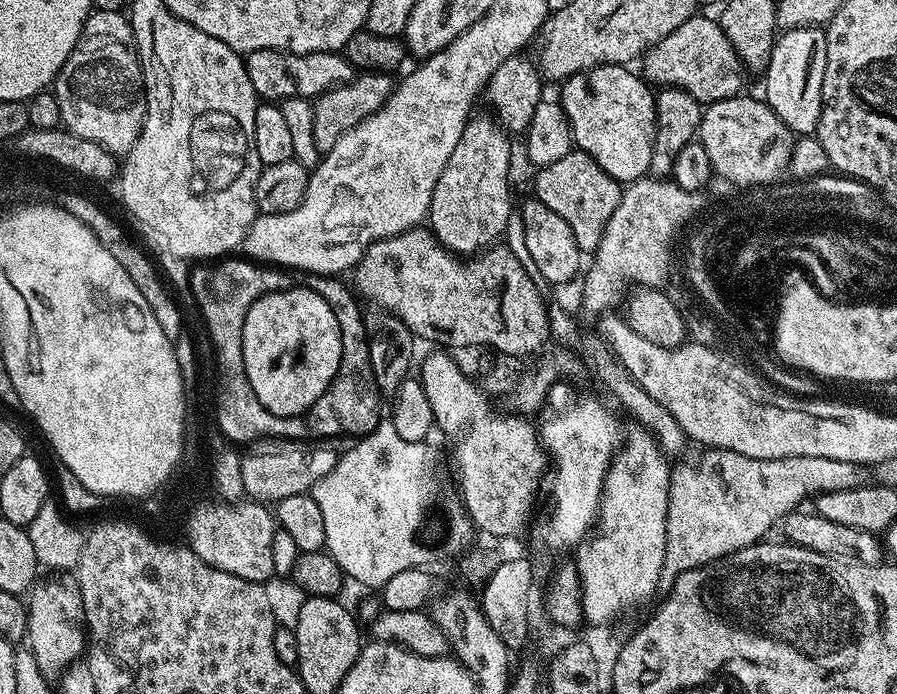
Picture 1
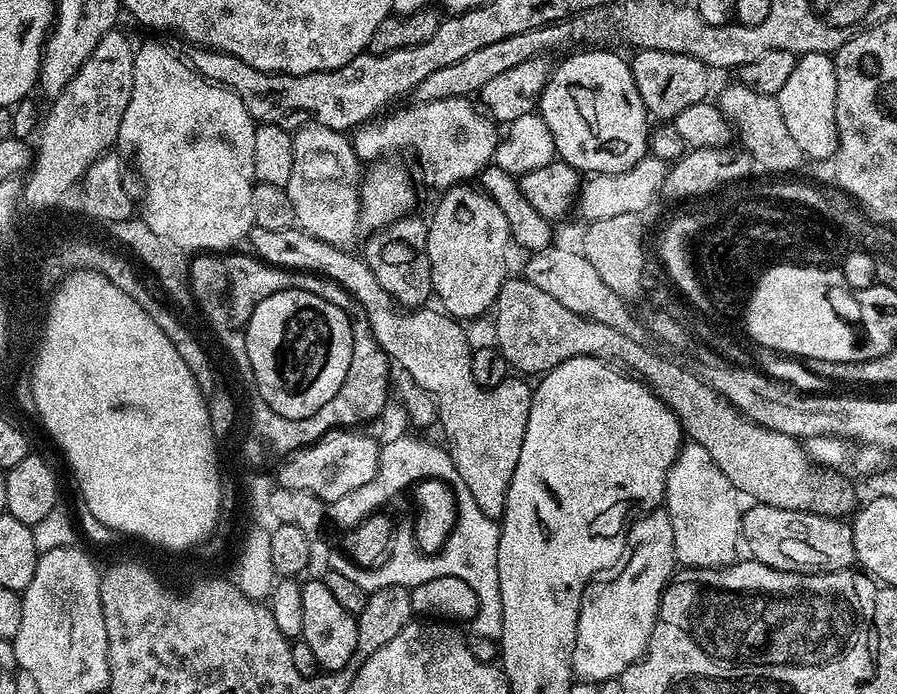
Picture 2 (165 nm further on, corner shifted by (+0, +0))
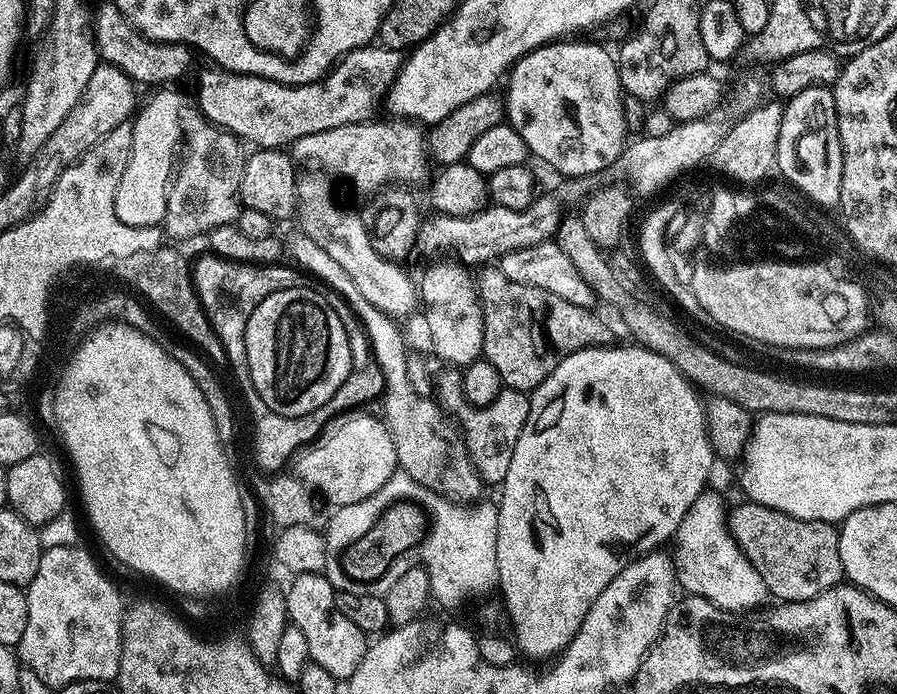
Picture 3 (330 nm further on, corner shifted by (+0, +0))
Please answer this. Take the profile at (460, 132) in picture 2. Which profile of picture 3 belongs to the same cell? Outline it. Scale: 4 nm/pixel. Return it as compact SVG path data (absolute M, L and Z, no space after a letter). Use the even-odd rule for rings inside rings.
M396 120L392 122L394 124L376 123L347 124L333 130L308 134L295 140L290 146L290 155L301 167L319 167L348 179L364 198L375 196L380 189L390 184L422 179L430 165L425 133L412 122Z

